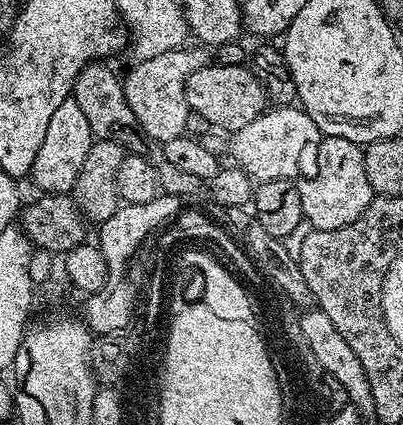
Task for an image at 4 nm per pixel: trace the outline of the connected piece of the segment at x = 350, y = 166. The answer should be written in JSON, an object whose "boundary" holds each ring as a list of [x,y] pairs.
{"boundary":[[[325,136],[317,147],[315,159],[317,159],[317,173],[310,180],[297,184],[299,198],[303,198],[304,220],[311,222],[315,230],[339,230],[363,210],[373,200],[375,195],[371,182],[367,182],[367,170],[363,167],[365,157],[364,147],[347,138],[335,138]]]}

